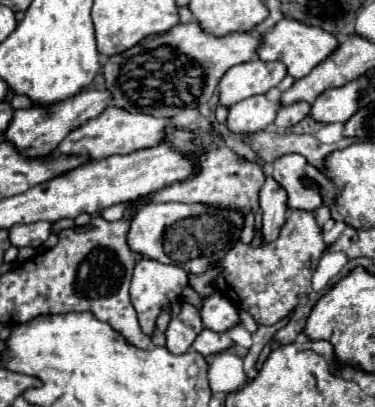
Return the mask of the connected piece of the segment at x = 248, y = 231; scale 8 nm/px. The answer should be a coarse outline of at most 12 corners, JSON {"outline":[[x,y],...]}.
{"outline":[[255,214],[246,215],[240,241],[249,244],[254,234]]}

